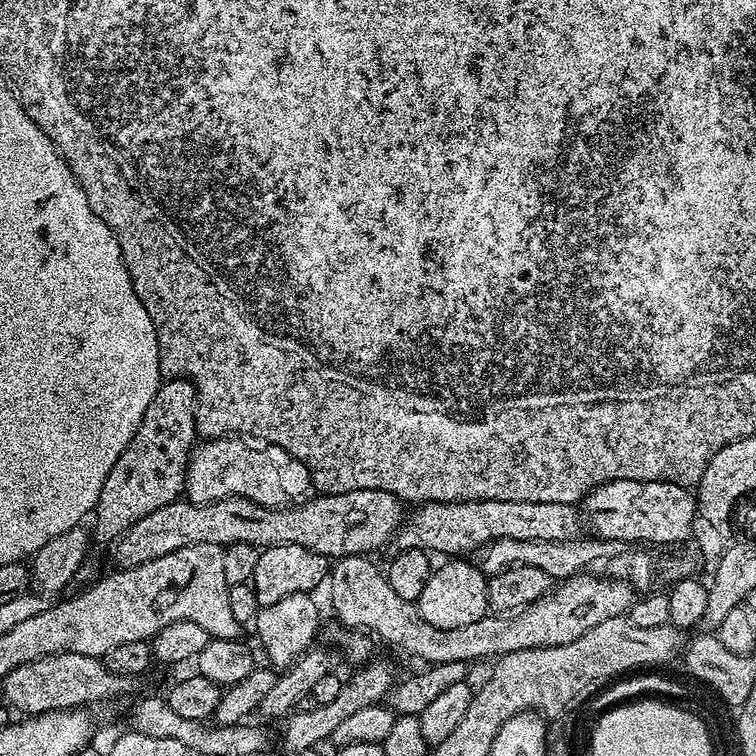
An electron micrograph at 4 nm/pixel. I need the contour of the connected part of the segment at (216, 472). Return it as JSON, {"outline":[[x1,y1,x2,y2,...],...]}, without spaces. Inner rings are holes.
{"outline":[[231,435,204,438,197,443,188,459,184,483,187,499,194,504,241,496,264,508,287,508,299,505,312,491,312,473,294,454,273,444,253,446,247,439]]}

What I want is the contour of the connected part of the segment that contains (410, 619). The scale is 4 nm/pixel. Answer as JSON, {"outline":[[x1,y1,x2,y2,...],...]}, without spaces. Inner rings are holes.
{"outline":[[342,556,331,565,332,608,336,611,337,618,348,630,363,630,373,637,378,636,386,643,425,660,423,663,428,666,442,662,475,662,483,656,499,658,514,650,562,646,566,642,574,642,574,638,582,638,586,630,594,630,594,626,598,626,598,622,606,622,606,618,625,615,634,603,634,589,623,579,605,578,600,574,581,574,559,581,541,600,535,600,528,608,522,608,515,614,489,614,478,622,470,622,470,626,454,626,450,630,442,630,438,626,430,626,430,622,426,622,426,618,420,616,413,601,398,598,381,565,379,568,372,560,375,559,368,556]]}

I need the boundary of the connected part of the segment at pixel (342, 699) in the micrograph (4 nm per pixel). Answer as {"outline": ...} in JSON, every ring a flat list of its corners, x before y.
{"outline":[[369,659,367,662,361,663,360,668,352,677,344,680,342,690,338,690,338,694,330,702,318,704,314,710,306,710,305,712,293,711,291,715,283,721,284,724,284,748,288,752,296,752,302,754,308,748,316,748,320,746,323,740,329,741,334,734,337,726,342,726,342,721,357,711,364,709,365,706,374,706,381,703,387,697,388,691,395,687,398,683,398,675,396,676,396,668,388,660]]}

